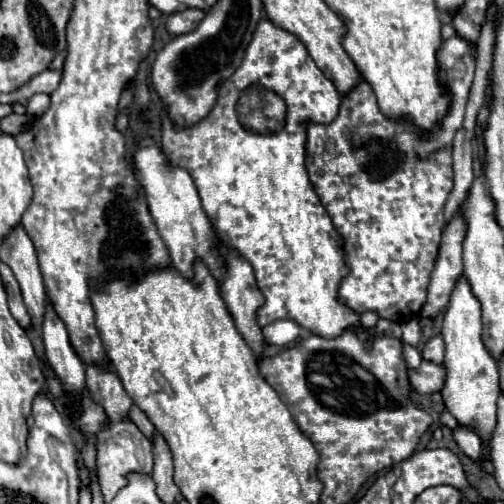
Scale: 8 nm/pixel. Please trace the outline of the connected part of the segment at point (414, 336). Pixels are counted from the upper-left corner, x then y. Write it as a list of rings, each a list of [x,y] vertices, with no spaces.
[[[416,317],[402,323],[402,341],[404,341],[406,345],[418,347],[420,337],[422,337],[422,331],[420,331],[420,325],[418,325],[418,319],[416,319]]]

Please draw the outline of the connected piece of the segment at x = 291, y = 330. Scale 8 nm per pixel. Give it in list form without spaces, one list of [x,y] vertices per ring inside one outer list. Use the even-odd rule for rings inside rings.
[[[280,319],[276,323],[270,323],[262,329],[262,335],[264,335],[264,343],[268,345],[290,345],[298,339],[300,335],[300,325],[292,319]]]

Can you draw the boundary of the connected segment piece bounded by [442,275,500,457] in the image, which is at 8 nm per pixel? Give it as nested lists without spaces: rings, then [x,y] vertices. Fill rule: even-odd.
[[[464,275],[456,279],[450,295],[448,309],[444,313],[442,337],[446,343],[446,383],[442,389],[442,399],[448,411],[456,417],[460,427],[474,427],[484,441],[484,457],[488,457],[488,439],[496,425],[496,399],[500,395],[498,363],[492,359],[482,341],[482,319],[480,303],[472,295],[472,289]]]

